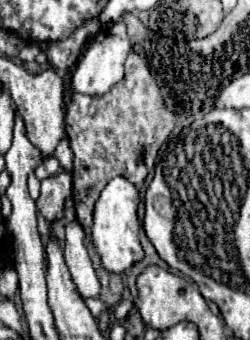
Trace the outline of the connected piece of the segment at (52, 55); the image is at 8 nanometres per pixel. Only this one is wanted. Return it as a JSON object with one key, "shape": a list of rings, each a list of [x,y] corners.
{"shape":[[[90,20],[88,24],[80,26],[68,40],[50,42],[50,44],[44,48],[44,54],[46,54],[48,62],[50,62],[56,70],[70,70],[70,68],[76,64],[84,42],[94,34],[92,28],[98,28],[98,26],[100,26],[98,20]]]}

